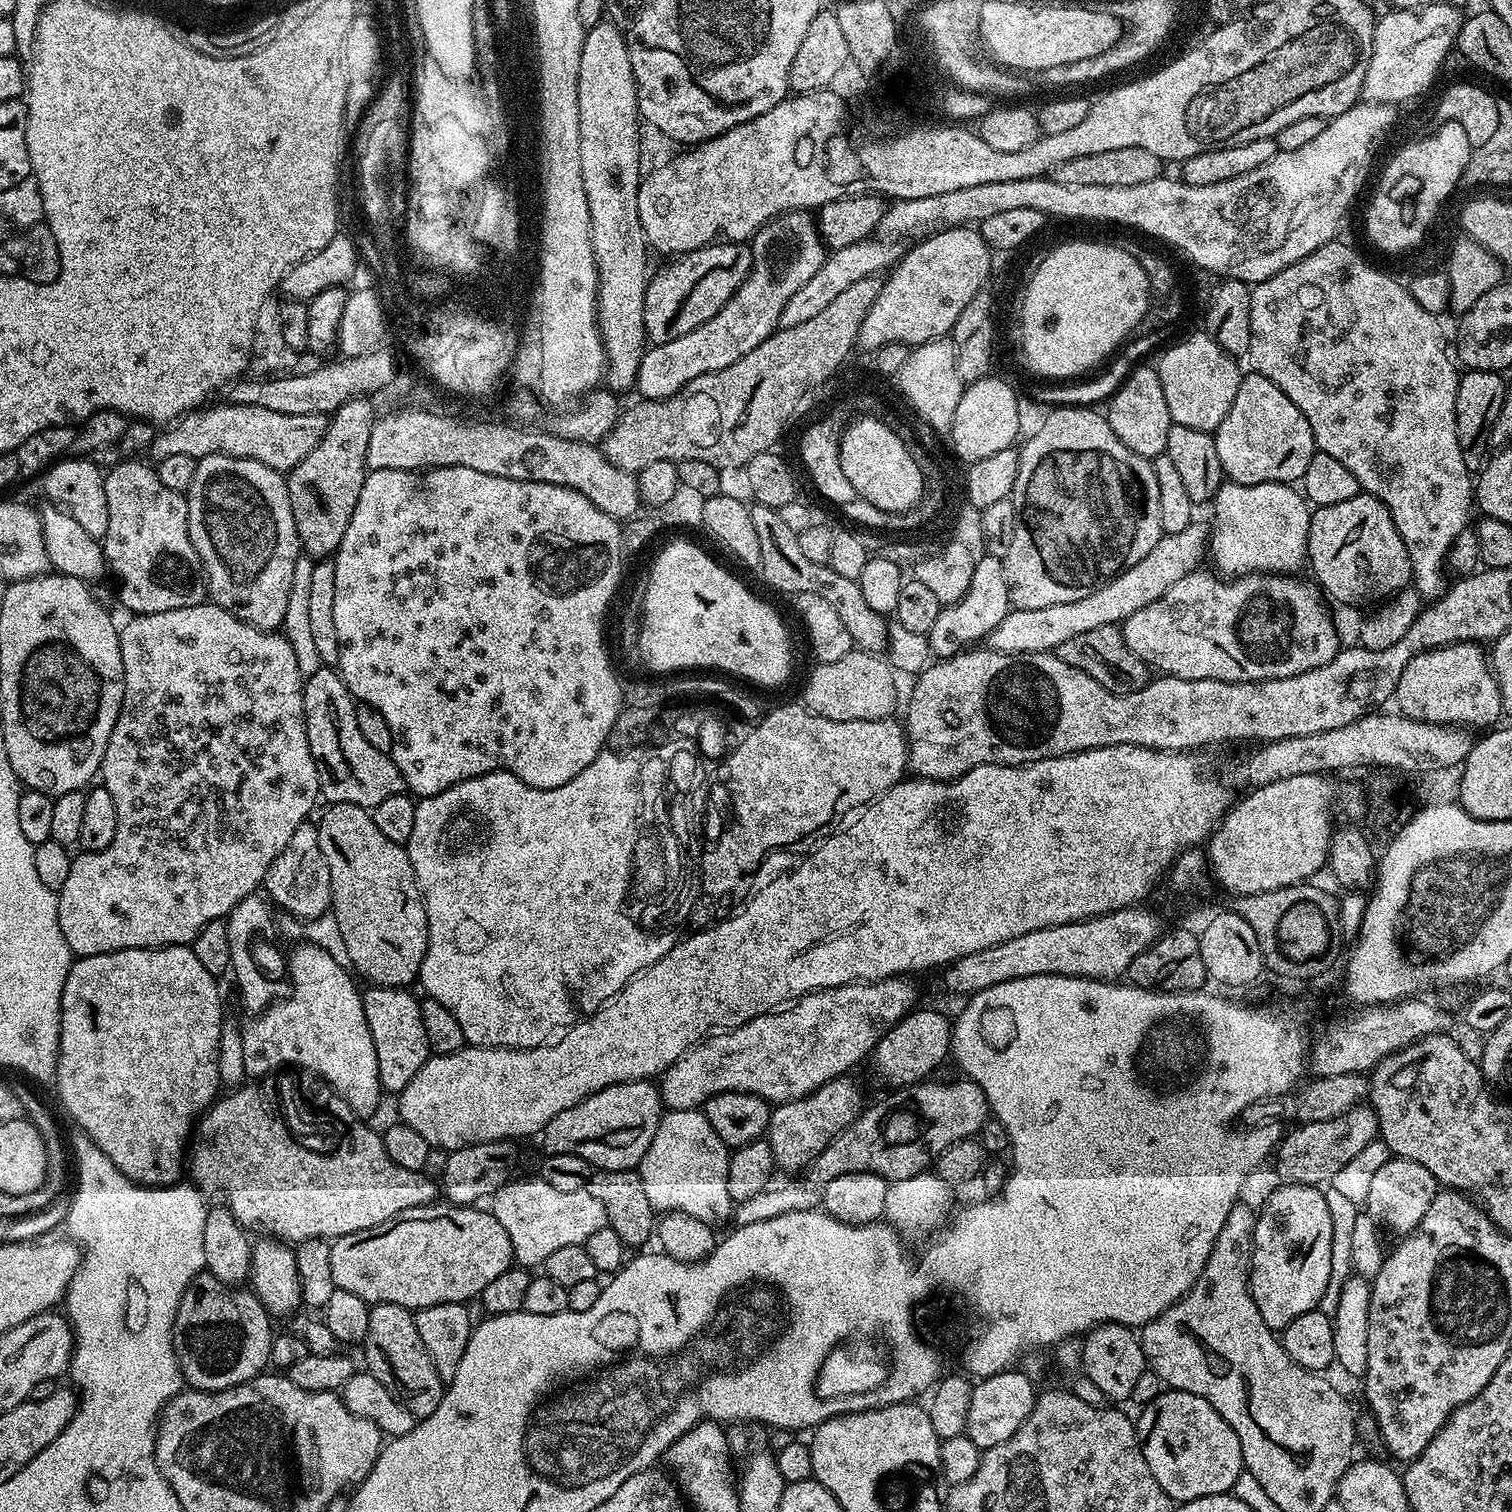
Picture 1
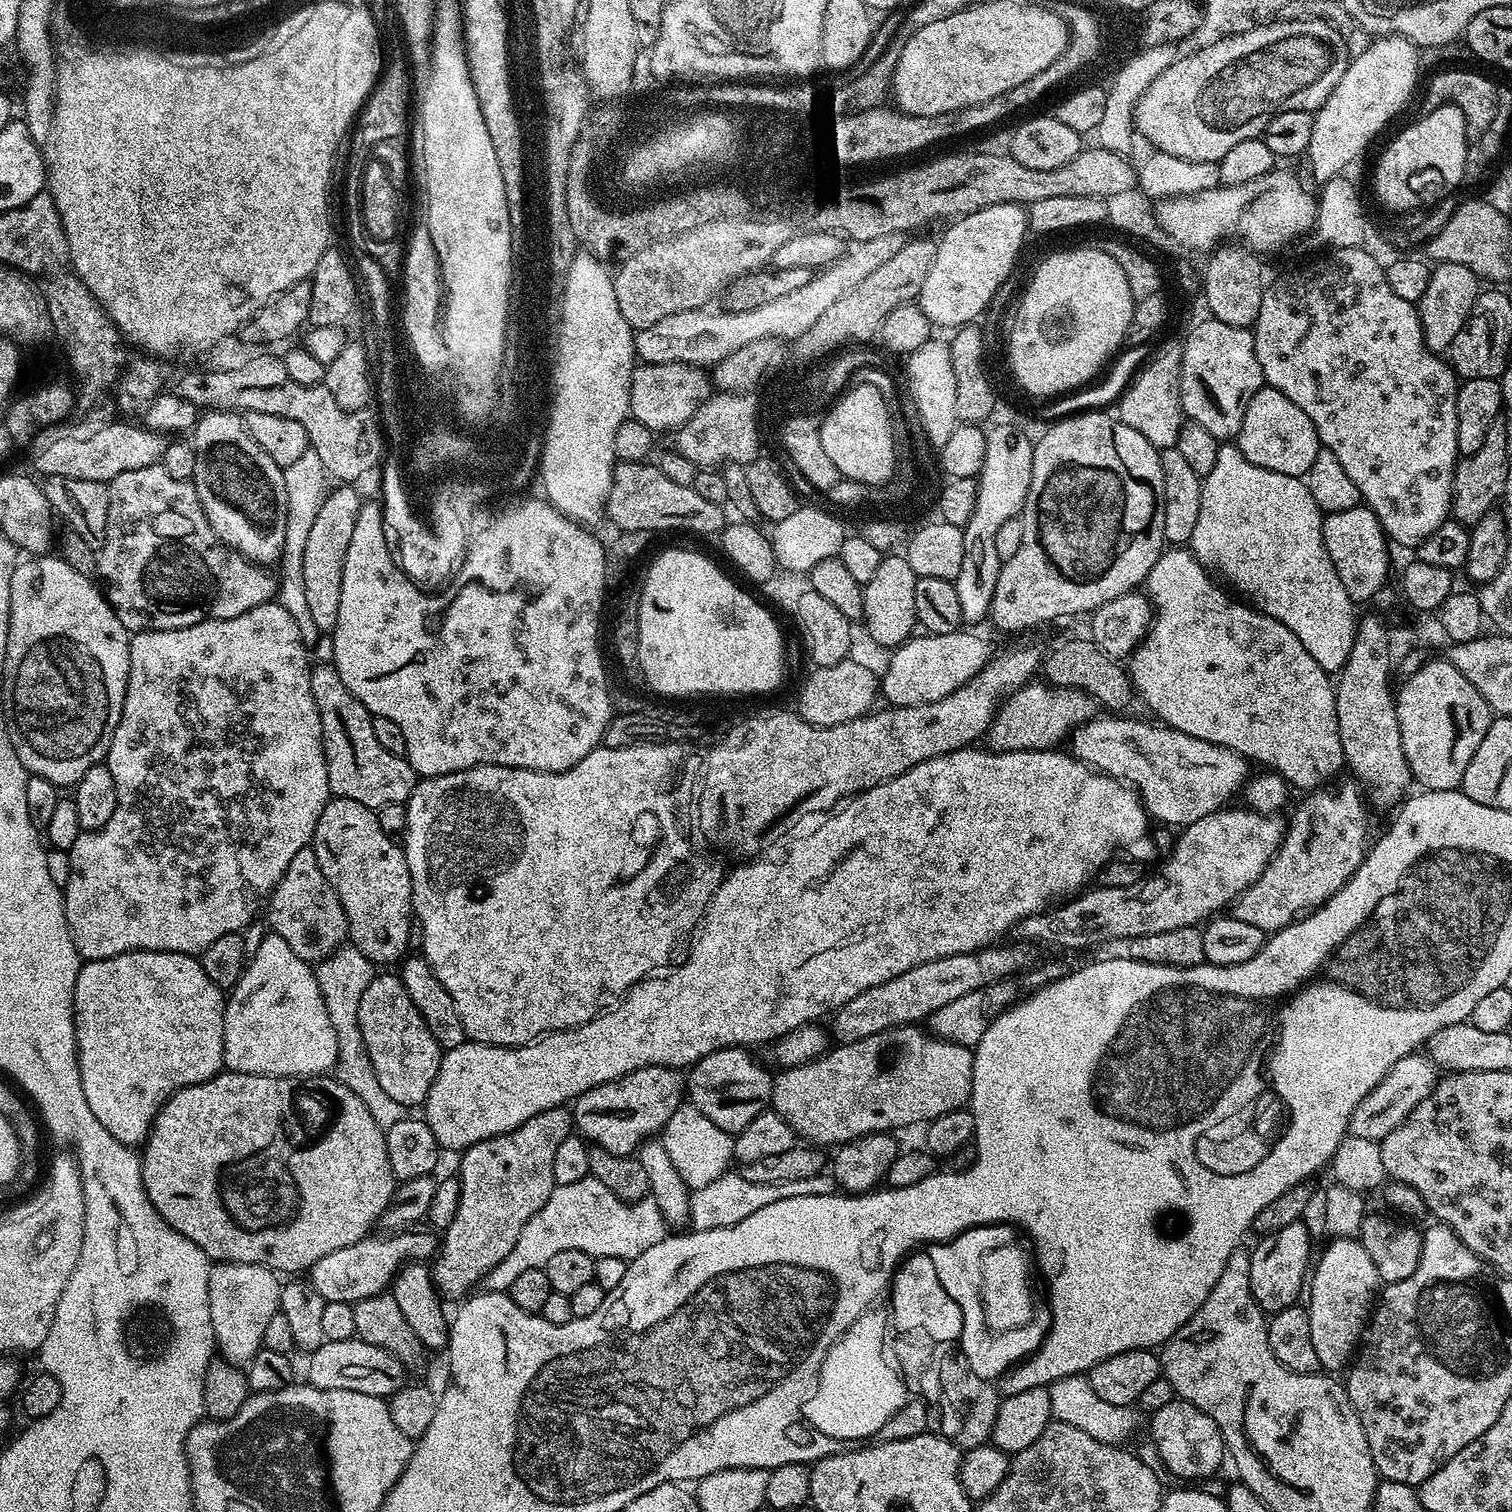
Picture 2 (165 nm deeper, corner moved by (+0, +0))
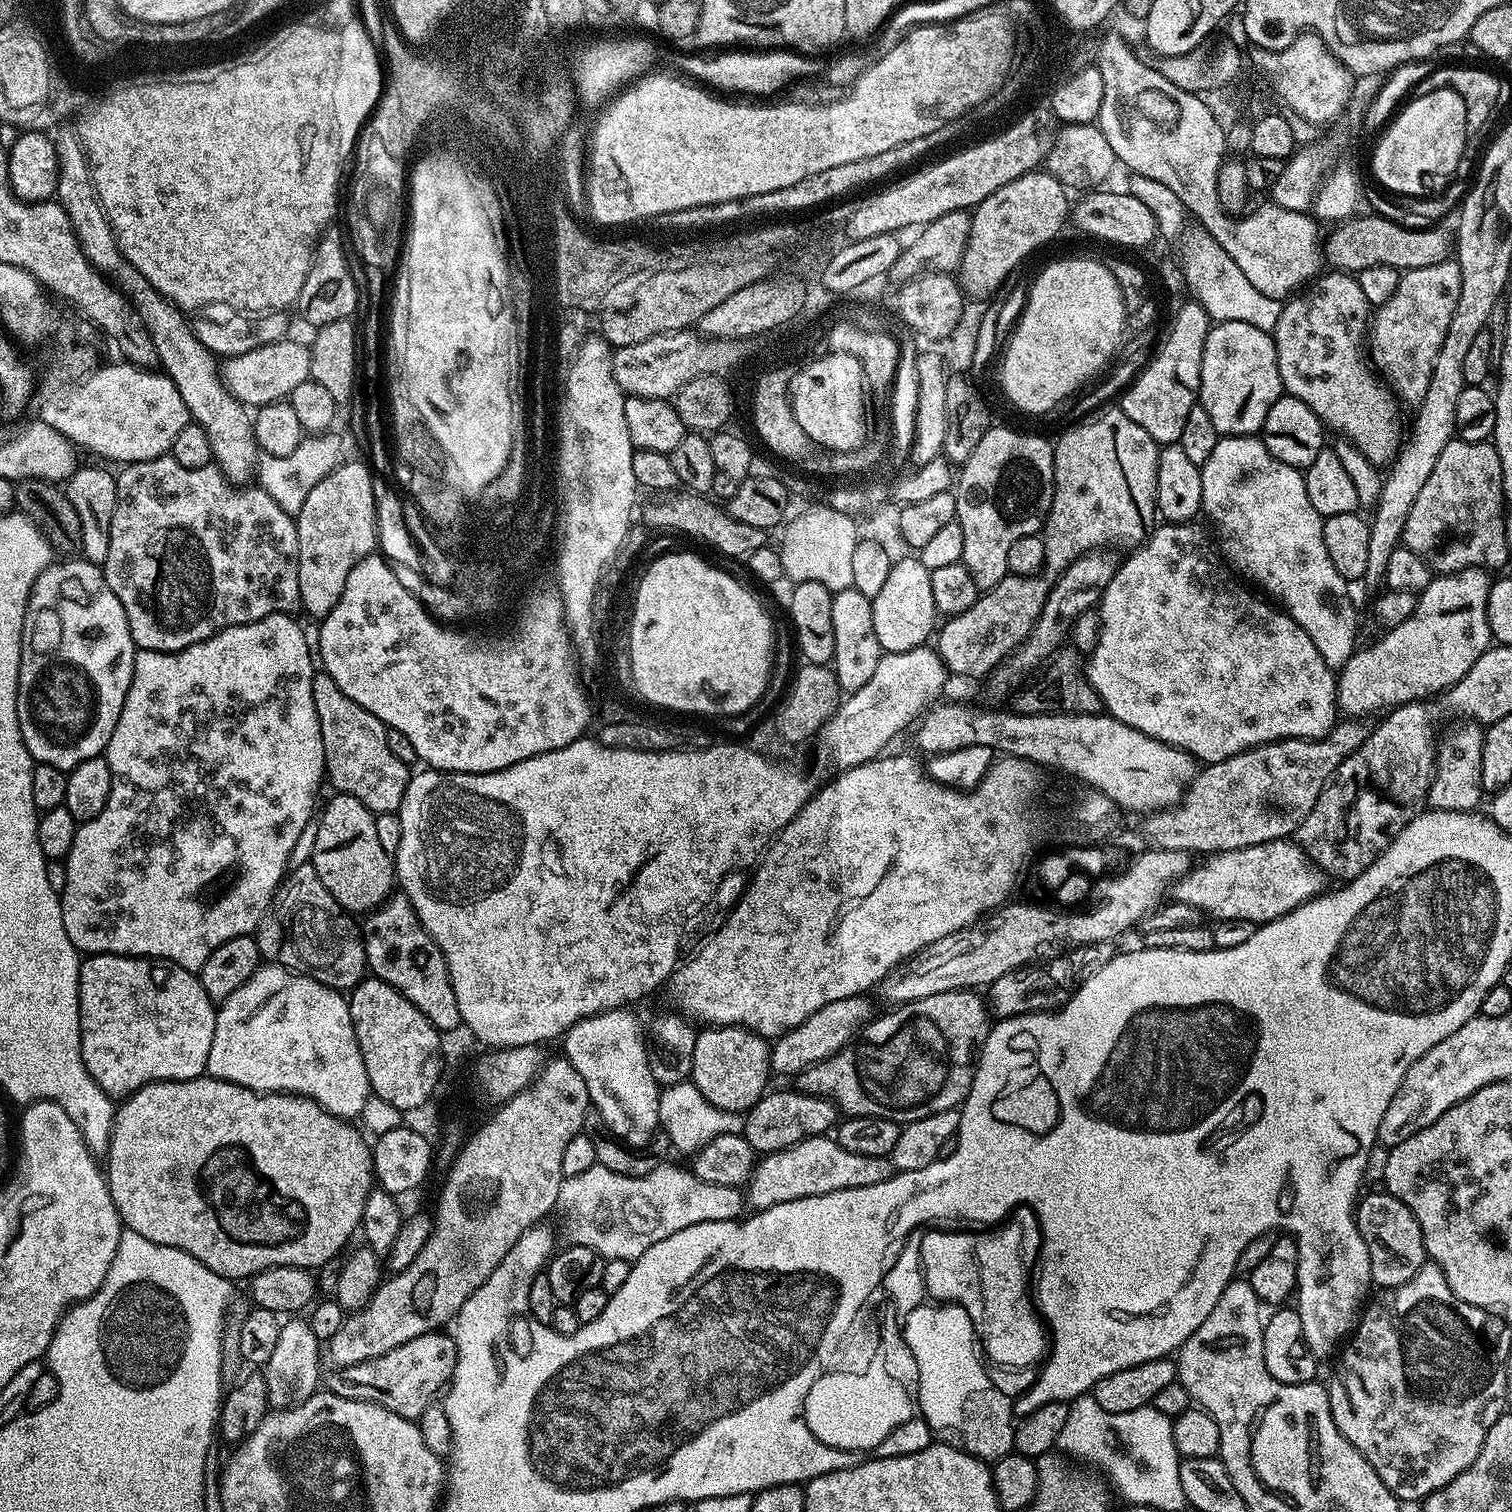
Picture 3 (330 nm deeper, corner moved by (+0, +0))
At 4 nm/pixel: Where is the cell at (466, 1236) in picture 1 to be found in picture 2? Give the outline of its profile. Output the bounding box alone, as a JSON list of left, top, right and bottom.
[310,1230,438,1305]

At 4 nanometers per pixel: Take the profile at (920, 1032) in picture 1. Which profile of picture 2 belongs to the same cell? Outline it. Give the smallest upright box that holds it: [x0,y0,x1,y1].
[926,960,1070,1049]

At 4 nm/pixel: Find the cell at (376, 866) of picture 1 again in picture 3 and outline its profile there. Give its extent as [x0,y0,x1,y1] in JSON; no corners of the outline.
[311,794,396,914]

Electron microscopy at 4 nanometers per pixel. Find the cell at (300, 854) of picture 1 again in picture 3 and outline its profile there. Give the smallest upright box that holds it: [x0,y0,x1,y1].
[254,862,366,990]

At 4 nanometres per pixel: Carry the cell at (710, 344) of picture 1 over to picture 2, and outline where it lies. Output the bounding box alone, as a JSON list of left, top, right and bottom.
[629,364,714,434]

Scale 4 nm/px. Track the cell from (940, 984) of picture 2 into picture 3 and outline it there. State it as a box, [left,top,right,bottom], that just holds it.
[771,995,874,1078]

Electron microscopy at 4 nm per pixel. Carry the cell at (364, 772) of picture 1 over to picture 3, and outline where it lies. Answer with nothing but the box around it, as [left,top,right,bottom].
[312,670,410,814]

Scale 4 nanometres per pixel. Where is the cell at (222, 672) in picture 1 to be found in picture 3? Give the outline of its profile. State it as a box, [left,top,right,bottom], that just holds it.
[60,612,326,973]

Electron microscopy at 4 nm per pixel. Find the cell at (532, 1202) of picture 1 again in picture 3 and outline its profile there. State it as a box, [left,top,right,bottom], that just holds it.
[555,1162,746,1262]

